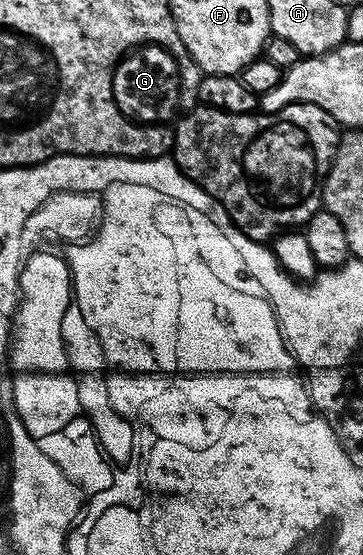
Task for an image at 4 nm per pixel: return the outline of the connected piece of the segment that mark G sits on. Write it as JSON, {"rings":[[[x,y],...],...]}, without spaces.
{"rings":[[[151,45],[125,55],[112,71],[112,96],[118,109],[132,122],[141,125],[167,124],[167,119],[171,120],[177,114],[176,106],[182,98],[180,74],[174,57],[166,49]]]}

